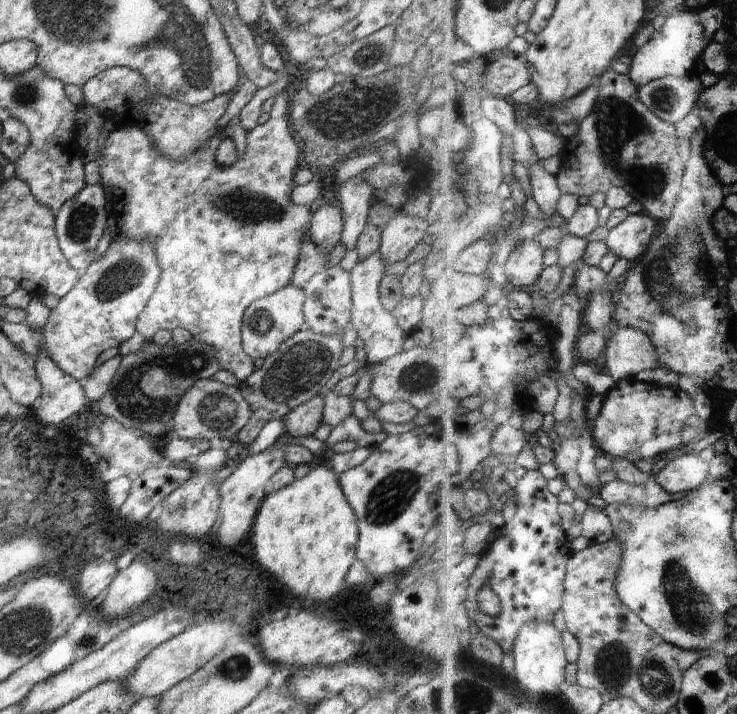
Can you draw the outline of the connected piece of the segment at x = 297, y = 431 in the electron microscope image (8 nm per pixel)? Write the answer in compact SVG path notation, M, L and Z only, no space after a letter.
M322 395L312 396L311 400L290 410L282 422L286 428L285 436L290 438L311 437L323 423L324 402Z

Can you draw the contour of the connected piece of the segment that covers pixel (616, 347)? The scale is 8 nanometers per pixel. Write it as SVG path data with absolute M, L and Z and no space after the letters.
M622 328L610 340L608 366L612 376L620 382L624 378L634 378L648 368L658 368L660 354L648 334L638 332L636 328Z

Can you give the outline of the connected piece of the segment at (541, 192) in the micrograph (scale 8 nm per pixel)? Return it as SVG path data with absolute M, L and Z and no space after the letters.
M542 164L532 168L532 182L534 182L534 198L546 217L558 214L558 202L562 198L558 176L552 176Z

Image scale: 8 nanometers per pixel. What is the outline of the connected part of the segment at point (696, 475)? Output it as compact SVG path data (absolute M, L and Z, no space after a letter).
M678 456L660 472L658 482L668 492L698 490L710 474L710 464L700 456Z

